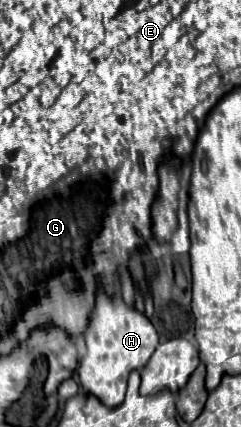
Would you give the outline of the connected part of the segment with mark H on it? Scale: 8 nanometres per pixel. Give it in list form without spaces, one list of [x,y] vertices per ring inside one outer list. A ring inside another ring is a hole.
[[[99,285],[95,295],[95,309],[91,311],[85,329],[85,341],[87,353],[79,363],[79,383],[83,385],[83,389],[99,397],[107,407],[115,407],[123,403],[129,373],[133,369],[143,369],[143,365],[159,345],[159,335],[141,311],[125,305],[121,297],[115,305],[115,297],[109,297],[103,285]]]

